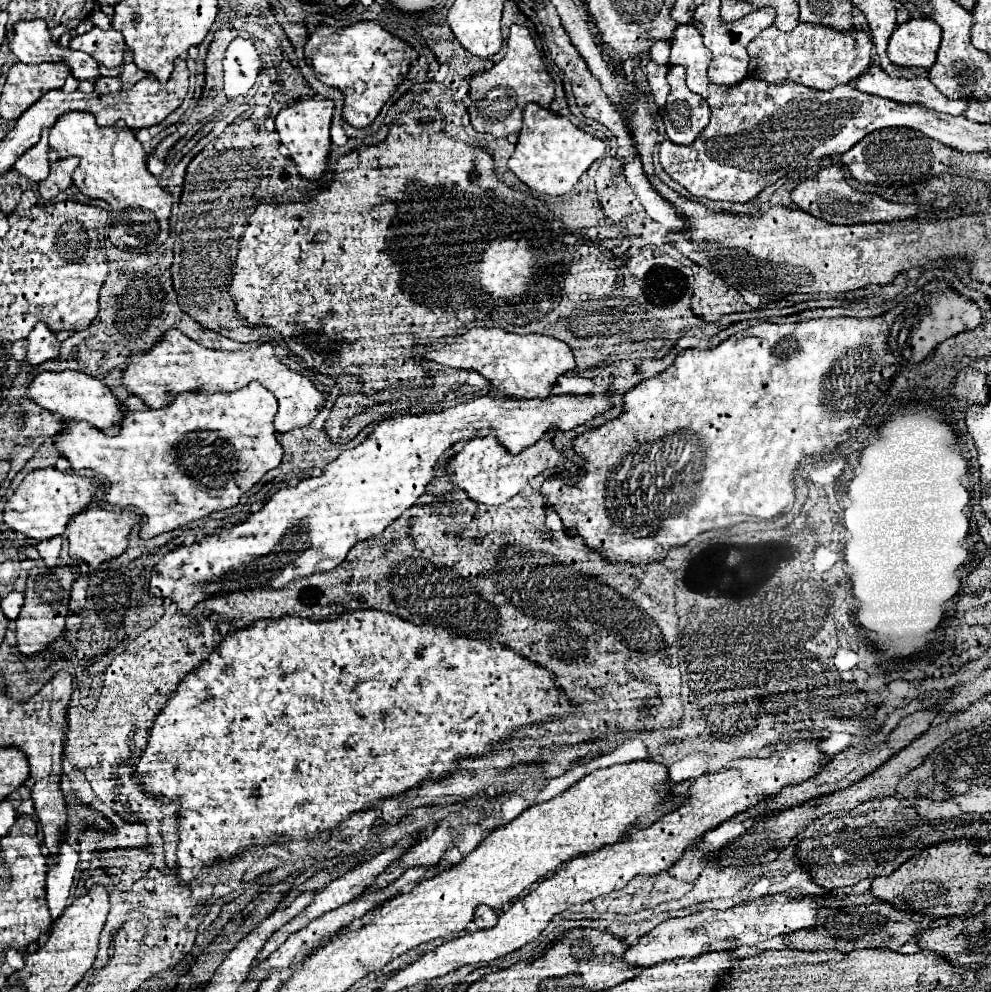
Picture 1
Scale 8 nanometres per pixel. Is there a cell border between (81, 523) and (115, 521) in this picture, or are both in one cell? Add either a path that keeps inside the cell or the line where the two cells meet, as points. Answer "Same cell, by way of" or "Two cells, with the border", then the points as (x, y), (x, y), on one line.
Same cell, by way of (83, 525)

